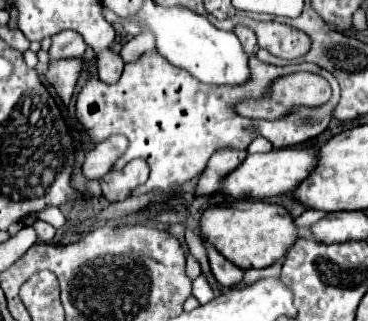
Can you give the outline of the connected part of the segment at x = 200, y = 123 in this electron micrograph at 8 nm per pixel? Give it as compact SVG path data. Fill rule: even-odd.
M238 25L234 33L242 41L242 47L250 57L250 69L254 73L254 77L250 77L250 83L240 85L238 89L232 89L228 85L202 85L196 77L190 77L184 69L170 65L158 51L146 53L136 63L126 63L124 73L116 85L102 83L100 79L94 77L86 79L86 85L80 89L76 99L76 119L82 125L84 135L92 143L100 143L116 133L128 139L128 149L112 165L112 171L120 171L128 161L136 157L142 157L150 167L148 181L144 185L138 185L132 191L134 195L148 193L150 189L172 191L172 185L176 183L184 185L186 181L198 177L206 169L206 163L214 155L214 151L222 147L246 149L256 135L266 137L274 145L274 149L286 149L292 145L300 145L308 139L314 139L328 127L334 107L340 101L340 87L336 77L314 63L290 67L274 67L262 63L260 59L256 59L258 47L254 31ZM298 71L318 73L332 85L332 99L326 105L318 107L316 113L306 113L306 109L300 109L294 115L280 121L260 121L242 117L234 111L234 105L238 101L262 99L270 93L270 85L274 83L274 79ZM250 125L256 127L256 131L248 131Z

